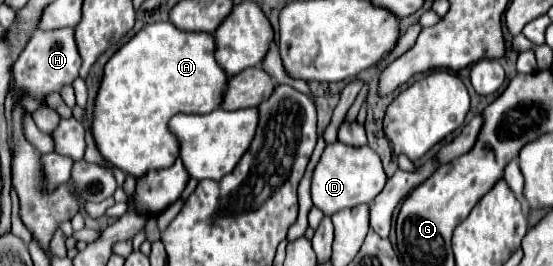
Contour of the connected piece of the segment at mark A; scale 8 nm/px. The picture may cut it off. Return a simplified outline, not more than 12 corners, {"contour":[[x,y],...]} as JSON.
{"contour":[[154,22],[106,62],[104,160],[168,168],[174,114],[220,106],[214,36]]}

